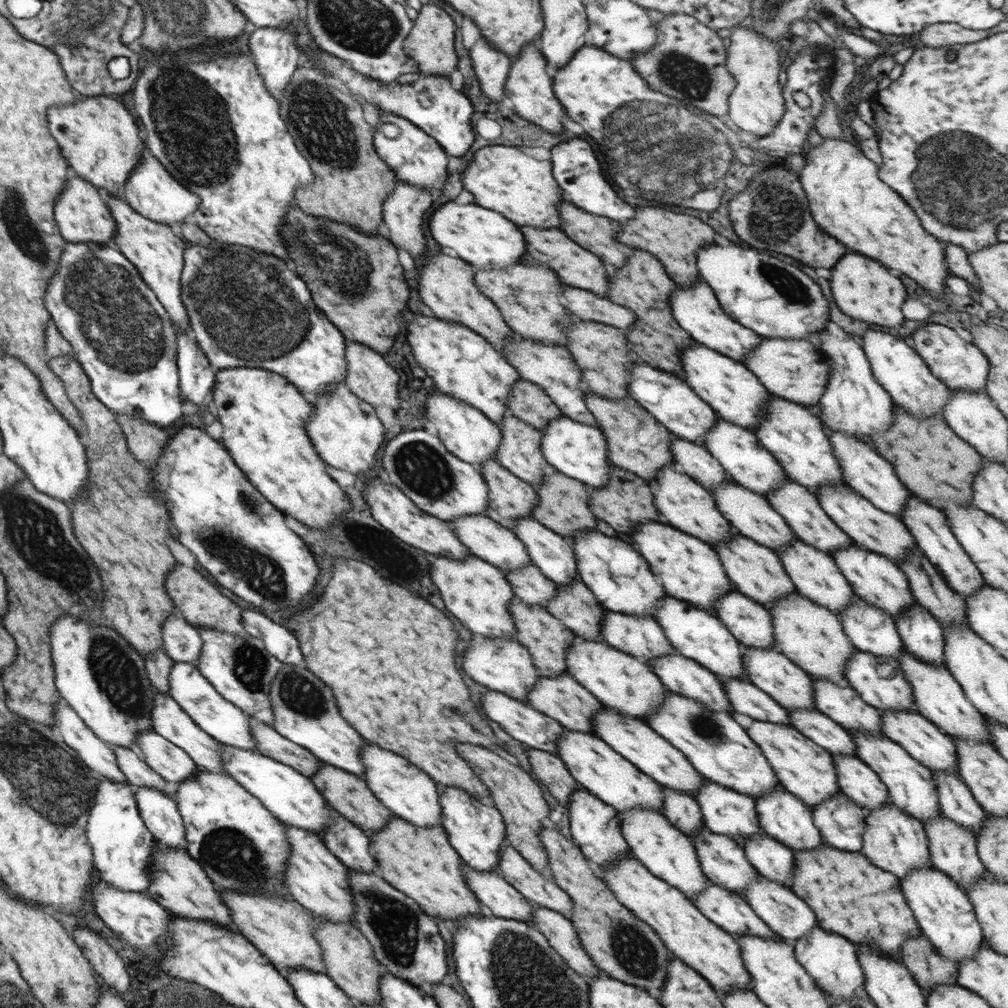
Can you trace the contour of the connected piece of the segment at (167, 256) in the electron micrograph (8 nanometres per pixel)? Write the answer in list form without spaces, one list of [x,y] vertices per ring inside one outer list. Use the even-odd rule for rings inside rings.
[[[112,195],[104,196],[110,211],[117,221],[117,236],[114,245],[119,248],[130,262],[135,263],[141,277],[153,289],[162,306],[169,311],[178,329],[190,330],[189,316],[181,299],[181,272],[184,266],[184,242],[169,224],[156,222],[135,211],[125,200]]]

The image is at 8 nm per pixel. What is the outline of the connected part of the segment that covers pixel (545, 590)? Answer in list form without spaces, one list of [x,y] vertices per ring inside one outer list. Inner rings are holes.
[[[532,563],[504,573],[516,598],[526,604],[545,608],[545,604],[557,593],[558,584],[544,576]]]

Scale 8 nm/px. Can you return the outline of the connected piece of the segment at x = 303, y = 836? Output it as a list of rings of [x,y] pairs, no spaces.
[[[284,824],[284,827],[290,843],[290,858],[286,862],[284,876],[287,893],[314,917],[324,918],[332,924],[353,923],[354,903],[348,883],[348,868],[328,851],[320,836],[297,826]]]

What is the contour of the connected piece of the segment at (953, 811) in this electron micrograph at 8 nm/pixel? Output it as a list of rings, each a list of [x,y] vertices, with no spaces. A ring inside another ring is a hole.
[[[932,771],[942,816],[967,828],[974,836],[981,829],[986,812],[962,778],[950,771]]]

